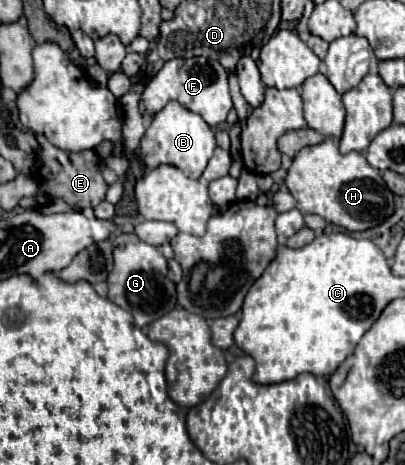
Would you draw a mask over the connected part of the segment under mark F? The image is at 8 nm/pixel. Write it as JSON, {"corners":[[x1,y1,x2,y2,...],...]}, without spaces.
{"corners":[[173,58,163,64,163,68,155,74,155,78,149,80,141,100,139,100,139,110,143,116,155,118,157,112,161,112,167,102,175,100,183,108,199,114,211,128,217,124,225,122,229,110,233,108,231,96,229,96,229,86,227,86,227,70,217,62,209,58]]}

